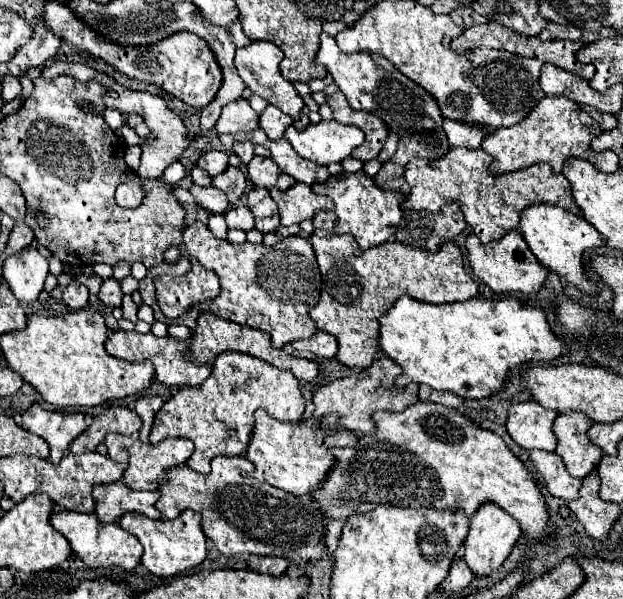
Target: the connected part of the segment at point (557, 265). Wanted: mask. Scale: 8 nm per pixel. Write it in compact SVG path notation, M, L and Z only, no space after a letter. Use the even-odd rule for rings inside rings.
M550 204L528 206L528 208L524 208L524 212L520 216L520 234L526 240L532 254L548 270L556 272L558 276L562 276L564 280L568 280L570 284L574 284L580 292L584 292L588 296L598 294L598 286L588 280L588 274L584 270L584 252L590 248L604 246L604 240L602 240L600 232L592 224L588 224L582 216L574 216L574 214L566 212L564 208L550 206Z

